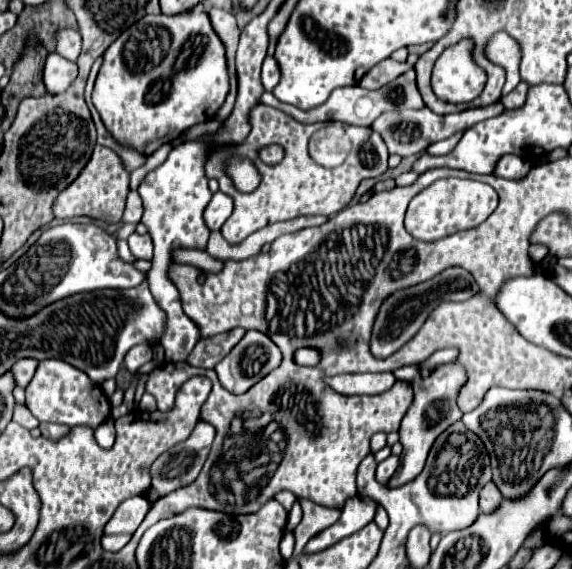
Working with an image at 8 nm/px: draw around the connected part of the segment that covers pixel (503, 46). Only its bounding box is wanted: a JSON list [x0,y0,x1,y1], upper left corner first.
[483,32,521,94]

